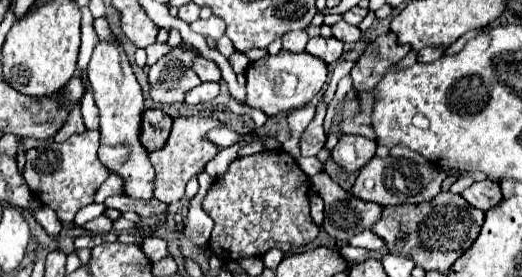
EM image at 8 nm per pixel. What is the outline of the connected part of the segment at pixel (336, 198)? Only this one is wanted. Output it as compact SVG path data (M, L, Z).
M325 171L311 177L311 187L325 201L325 231L341 243L347 243L353 235L371 229L373 223L377 223L377 217L381 219L383 207L379 203L353 199L349 189L337 185Z

